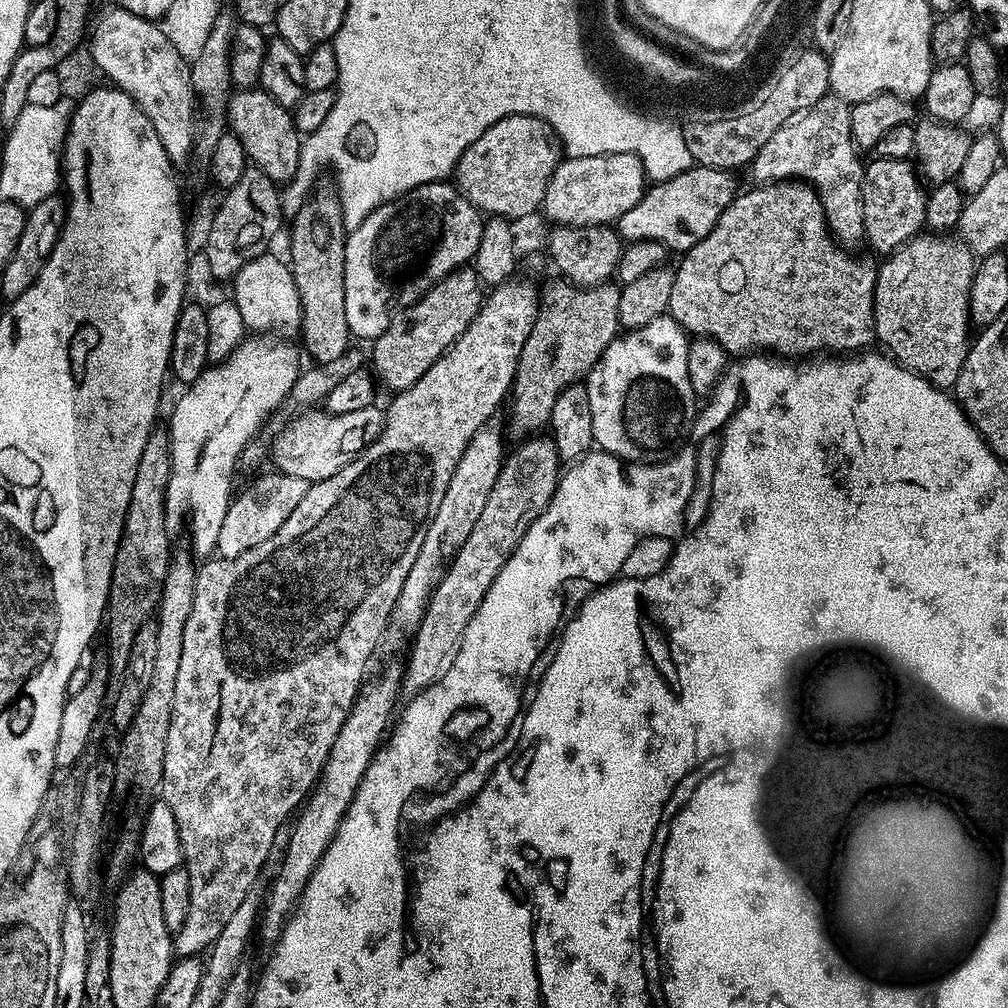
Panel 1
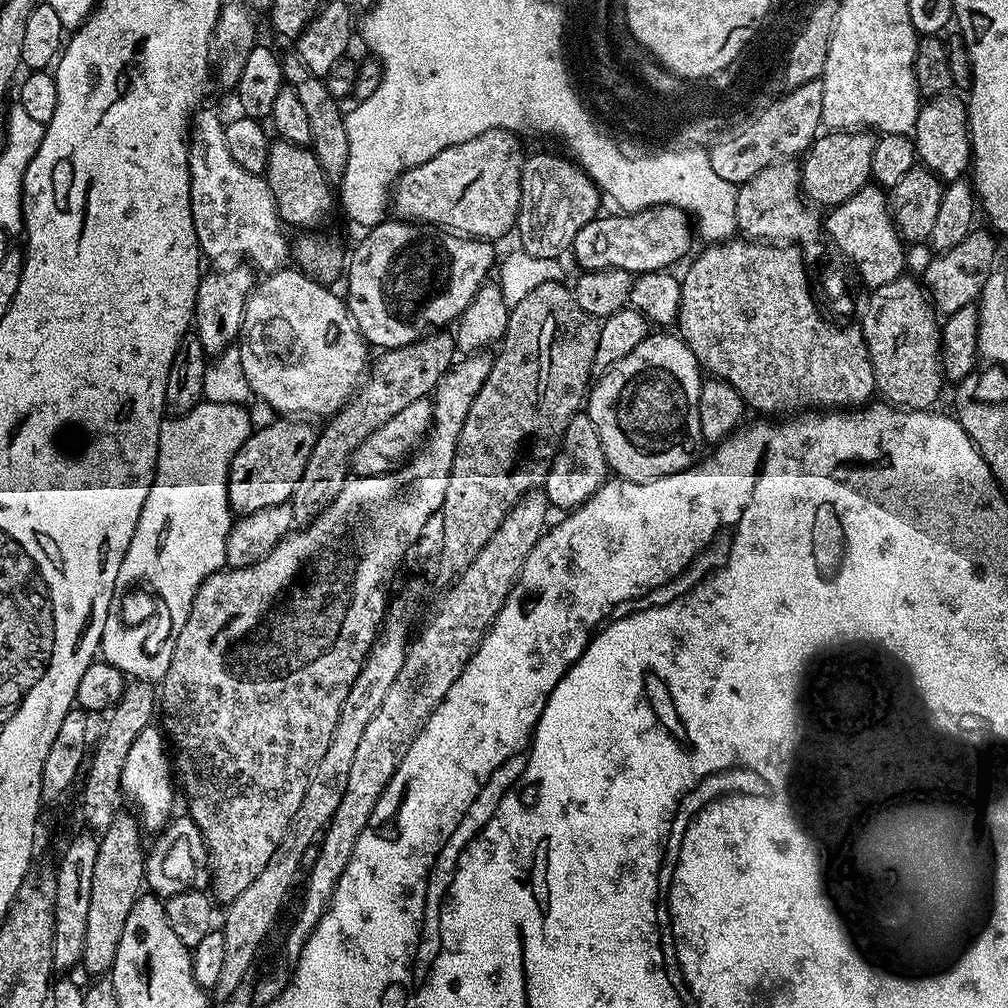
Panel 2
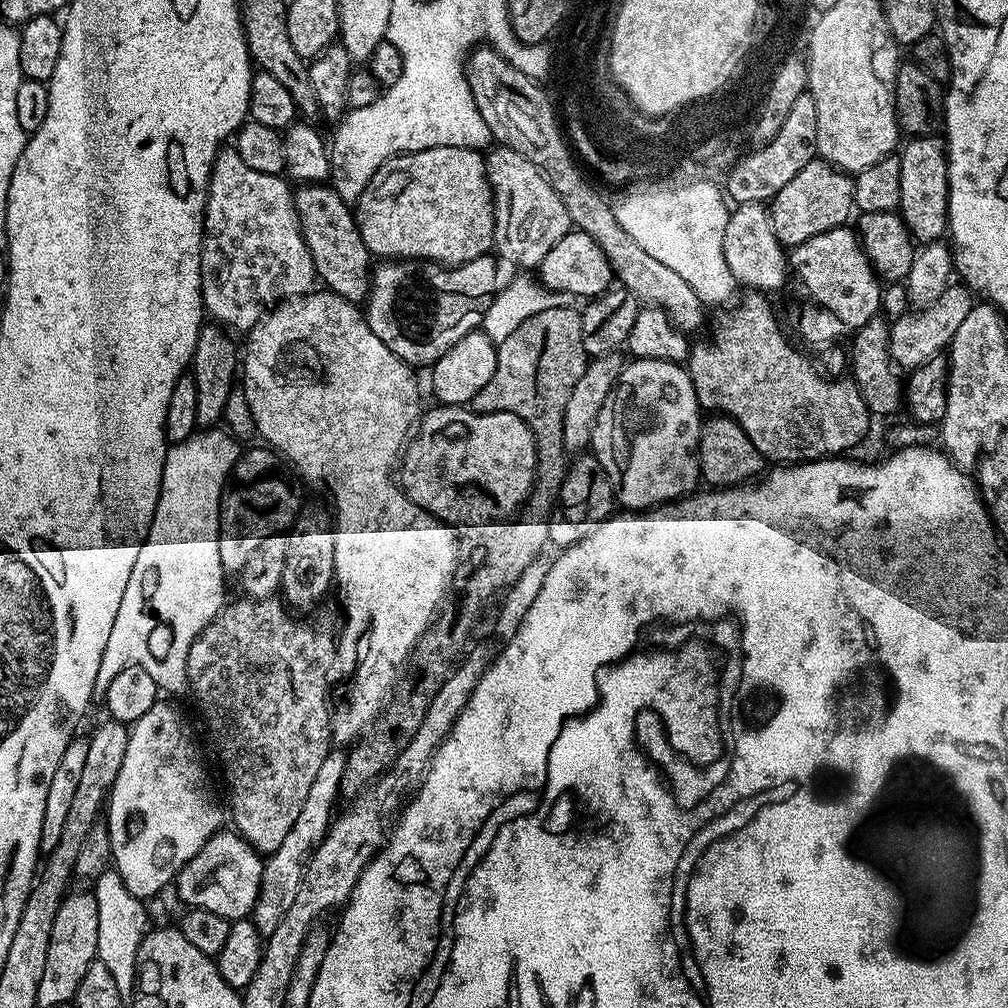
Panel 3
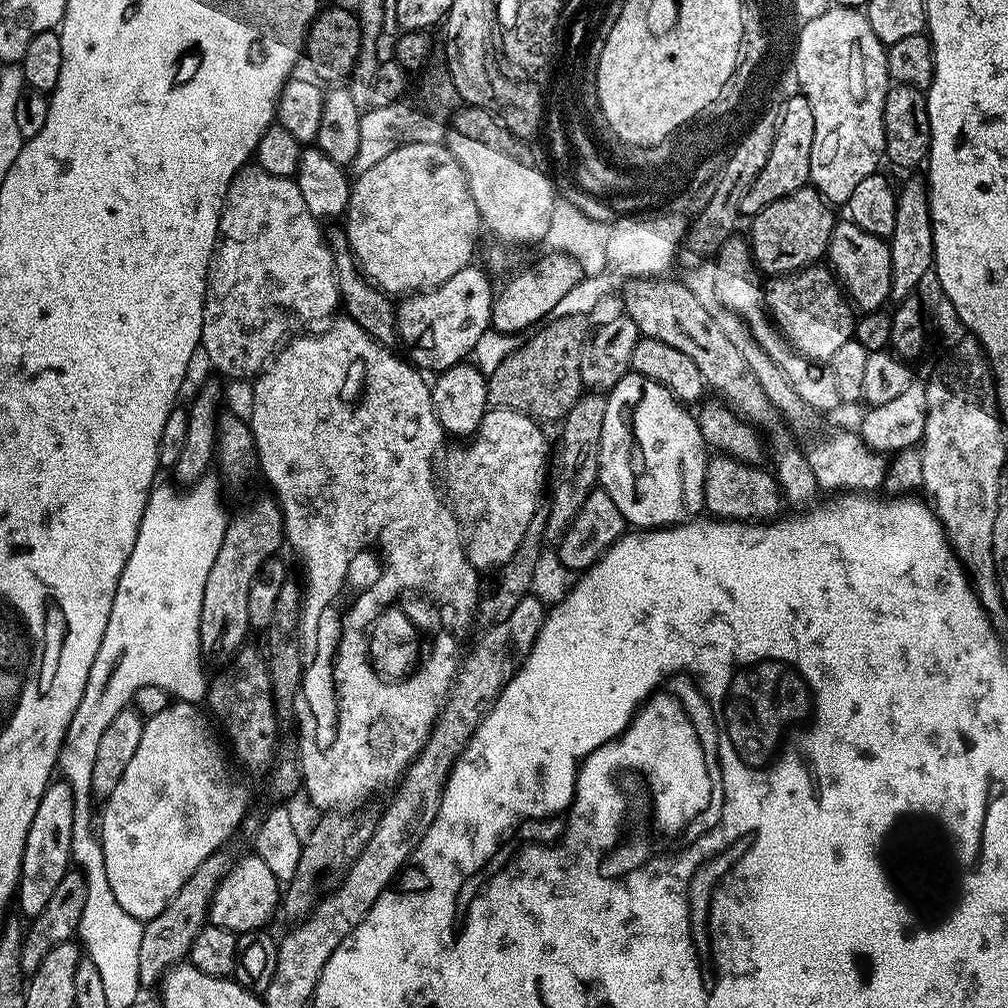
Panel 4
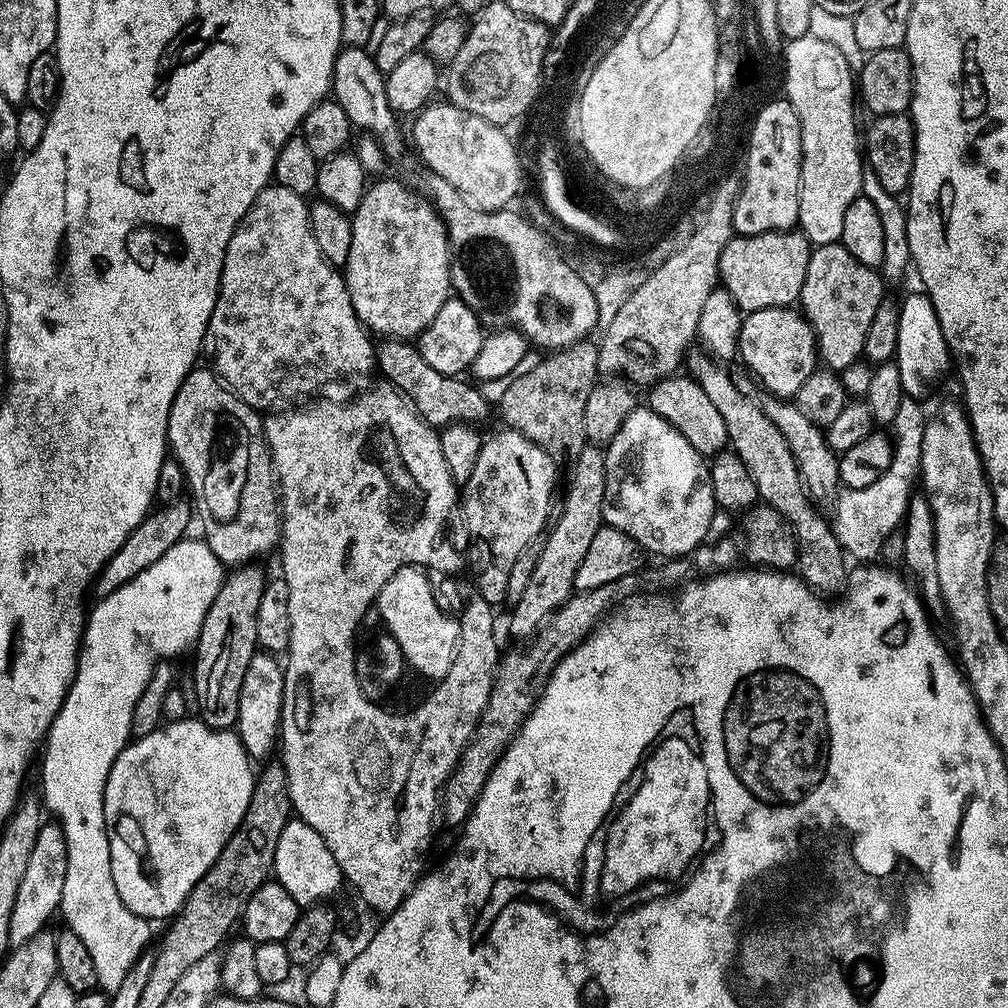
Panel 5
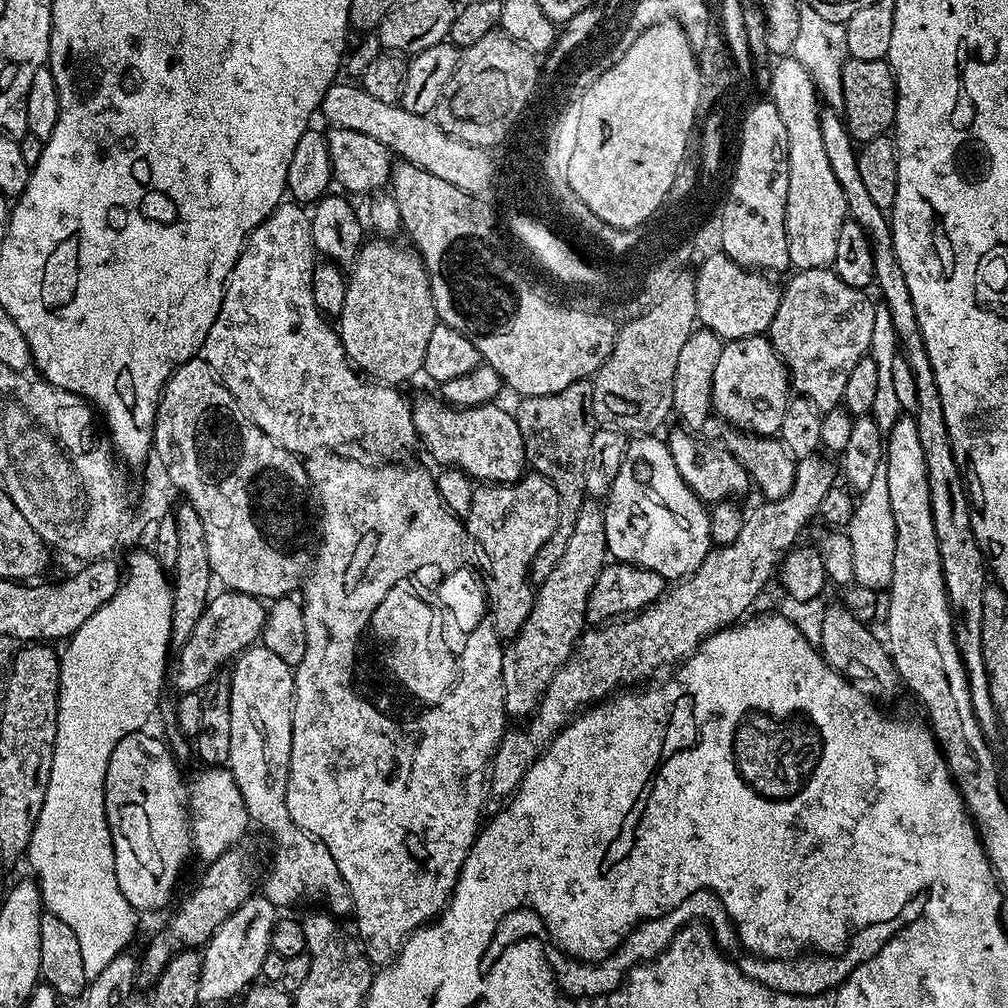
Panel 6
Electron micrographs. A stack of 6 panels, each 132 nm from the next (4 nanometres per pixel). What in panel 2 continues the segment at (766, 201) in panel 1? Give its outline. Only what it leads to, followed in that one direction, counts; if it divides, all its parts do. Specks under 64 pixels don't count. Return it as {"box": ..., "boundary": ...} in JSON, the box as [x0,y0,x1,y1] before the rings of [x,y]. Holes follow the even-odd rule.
{"box":[678,238,876,418],"boundary":[[[733,238],[717,243],[702,253],[688,268],[688,273],[680,280],[680,314],[678,317],[678,335],[694,354],[697,364],[709,377],[724,380],[744,400],[749,409],[756,412],[769,412],[769,417],[776,418],[779,412],[800,414],[805,410],[856,410],[867,405],[876,392],[874,372],[870,366],[868,348],[859,327],[839,328],[828,320],[820,320],[816,309],[816,300],[808,289],[806,260],[795,247],[769,246],[763,242],[753,242],[747,238]]]}

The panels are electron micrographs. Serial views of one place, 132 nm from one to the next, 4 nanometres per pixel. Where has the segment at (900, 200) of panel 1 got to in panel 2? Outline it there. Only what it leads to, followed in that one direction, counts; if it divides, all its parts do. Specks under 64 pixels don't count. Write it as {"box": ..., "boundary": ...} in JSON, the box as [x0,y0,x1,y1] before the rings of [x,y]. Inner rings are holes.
{"box":[823,186,905,290],"boundary":[[[866,186],[858,190],[846,202],[837,204],[823,217],[826,236],[836,243],[836,248],[856,267],[860,280],[868,290],[881,288],[901,279],[905,271],[905,241],[896,233],[892,216],[888,213],[888,197],[878,186]]]}

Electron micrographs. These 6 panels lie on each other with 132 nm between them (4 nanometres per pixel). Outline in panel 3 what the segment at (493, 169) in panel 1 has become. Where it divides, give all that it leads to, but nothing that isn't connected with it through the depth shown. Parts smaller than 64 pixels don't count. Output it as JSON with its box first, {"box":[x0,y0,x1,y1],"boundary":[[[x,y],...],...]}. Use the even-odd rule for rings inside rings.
{"box":[354,146,498,266],"boundary":[[[438,146],[437,148],[427,148],[421,152],[410,152],[395,157],[395,159],[373,179],[368,189],[361,194],[360,199],[355,201],[354,204],[356,225],[362,234],[362,242],[366,242],[368,251],[373,257],[379,258],[379,256],[384,256],[380,258],[388,262],[435,262],[441,266],[468,264],[472,260],[477,260],[479,256],[489,255],[489,253],[493,251],[494,241],[498,236],[496,211],[498,211],[498,208],[494,203],[492,183],[488,180],[488,166],[485,157],[481,155],[477,149],[459,148],[458,146]]]}

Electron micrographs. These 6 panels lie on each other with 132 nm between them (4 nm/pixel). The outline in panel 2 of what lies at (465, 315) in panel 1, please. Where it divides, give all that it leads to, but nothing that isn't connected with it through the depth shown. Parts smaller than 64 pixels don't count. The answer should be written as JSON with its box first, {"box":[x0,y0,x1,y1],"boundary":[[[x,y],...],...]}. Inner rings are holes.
{"box":[290,334,457,525],"boundary":[[[429,334],[405,348],[381,351],[377,355],[380,357],[377,360],[375,357],[371,365],[370,375],[359,385],[347,407],[325,423],[328,425],[325,426],[324,432],[322,428],[317,435],[310,462],[306,462],[306,470],[302,470],[298,486],[294,486],[290,503],[297,525],[311,524],[338,498],[338,494],[350,479],[352,453],[359,449],[360,443],[371,432],[378,430],[378,426],[382,426],[394,414],[406,410],[410,402],[418,402],[435,393],[440,379],[453,367],[452,356],[457,355],[455,339],[451,335],[440,335],[444,334]]]}

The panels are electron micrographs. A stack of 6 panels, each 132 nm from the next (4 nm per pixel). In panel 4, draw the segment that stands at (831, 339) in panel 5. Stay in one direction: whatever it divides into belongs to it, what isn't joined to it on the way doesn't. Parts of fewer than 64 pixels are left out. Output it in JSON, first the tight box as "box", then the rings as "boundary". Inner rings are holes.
{"box":[826,218,890,313],"boundary":[[[847,218],[837,219],[832,225],[832,233],[828,239],[826,253],[827,263],[834,273],[847,299],[861,313],[879,313],[884,303],[889,303],[890,297],[890,250],[888,240],[866,234],[858,225]]]}

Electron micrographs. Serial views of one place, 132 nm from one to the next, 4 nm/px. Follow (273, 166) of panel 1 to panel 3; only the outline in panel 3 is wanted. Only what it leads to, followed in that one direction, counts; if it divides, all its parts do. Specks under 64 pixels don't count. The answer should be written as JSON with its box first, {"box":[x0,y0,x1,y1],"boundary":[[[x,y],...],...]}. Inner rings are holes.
{"box":[294,182,374,306],"boundary":[[[324,182],[297,187],[294,195],[296,213],[316,267],[319,283],[343,300],[357,306],[363,305],[372,287],[374,260],[366,242],[362,242],[362,234],[356,225],[356,217],[349,201],[344,200],[335,188]]]}

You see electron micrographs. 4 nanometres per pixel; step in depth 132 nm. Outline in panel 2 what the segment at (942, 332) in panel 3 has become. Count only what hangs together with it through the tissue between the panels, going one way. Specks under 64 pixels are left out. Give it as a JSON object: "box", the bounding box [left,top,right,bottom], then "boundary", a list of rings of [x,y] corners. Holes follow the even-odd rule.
{"box":[922,230,997,314],"boundary":[[[979,230],[969,232],[968,236],[962,238],[962,242],[958,242],[958,246],[954,246],[949,252],[939,253],[922,275],[927,295],[935,311],[949,314],[962,310],[962,306],[979,301],[982,286],[986,286],[986,278],[990,278],[997,264],[995,242],[986,233],[979,232]]]}

